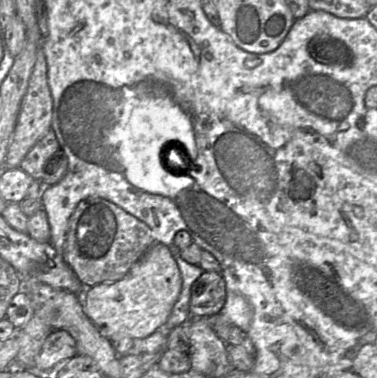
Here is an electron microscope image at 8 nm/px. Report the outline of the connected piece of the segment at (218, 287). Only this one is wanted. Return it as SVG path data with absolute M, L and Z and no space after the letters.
M204 271L193 283L190 299L190 319L219 314L225 304L227 288L220 273Z

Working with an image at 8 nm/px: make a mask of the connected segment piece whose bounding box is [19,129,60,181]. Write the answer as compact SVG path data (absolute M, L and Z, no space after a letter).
M50 129L26 154L19 168L40 181L45 163L59 150L55 132Z

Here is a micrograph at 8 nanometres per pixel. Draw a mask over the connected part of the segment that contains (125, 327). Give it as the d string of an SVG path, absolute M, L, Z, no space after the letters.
M155 242L122 279L85 289L82 305L87 317L104 337L146 338L163 328L179 298L181 287L182 276L171 249Z

